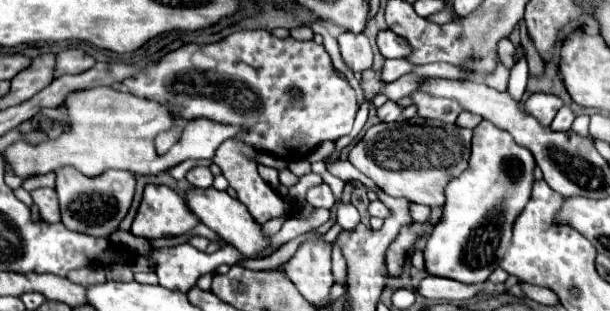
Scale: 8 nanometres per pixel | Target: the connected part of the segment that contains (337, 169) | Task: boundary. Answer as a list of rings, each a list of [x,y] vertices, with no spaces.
[[[338,160],[338,162],[330,164],[328,172],[330,172],[330,174],[334,174],[334,176],[338,176],[338,178],[340,178],[340,180],[344,180],[344,182],[352,182],[352,180],[356,180],[356,182],[362,182],[362,184],[371,189],[379,189],[371,179],[362,174],[362,172],[358,172],[350,162],[342,162],[342,160]]]

